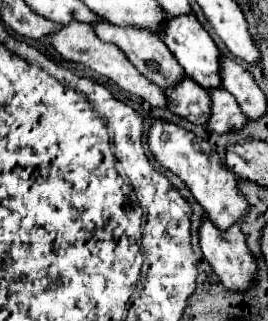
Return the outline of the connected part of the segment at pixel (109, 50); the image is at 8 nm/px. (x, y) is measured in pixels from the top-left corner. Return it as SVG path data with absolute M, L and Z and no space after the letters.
M66 24L66 26L62 26L58 32L54 32L54 36L48 36L48 42L54 46L54 50L56 50L64 60L80 62L80 64L92 68L94 72L100 72L102 76L112 78L122 90L144 98L144 100L150 102L152 106L166 108L166 96L164 96L162 88L158 88L156 84L152 84L150 80L146 80L146 78L130 64L130 60L126 58L126 54L124 54L122 50L118 50L114 44L102 42L102 40L94 34L94 30L90 28L90 24Z

